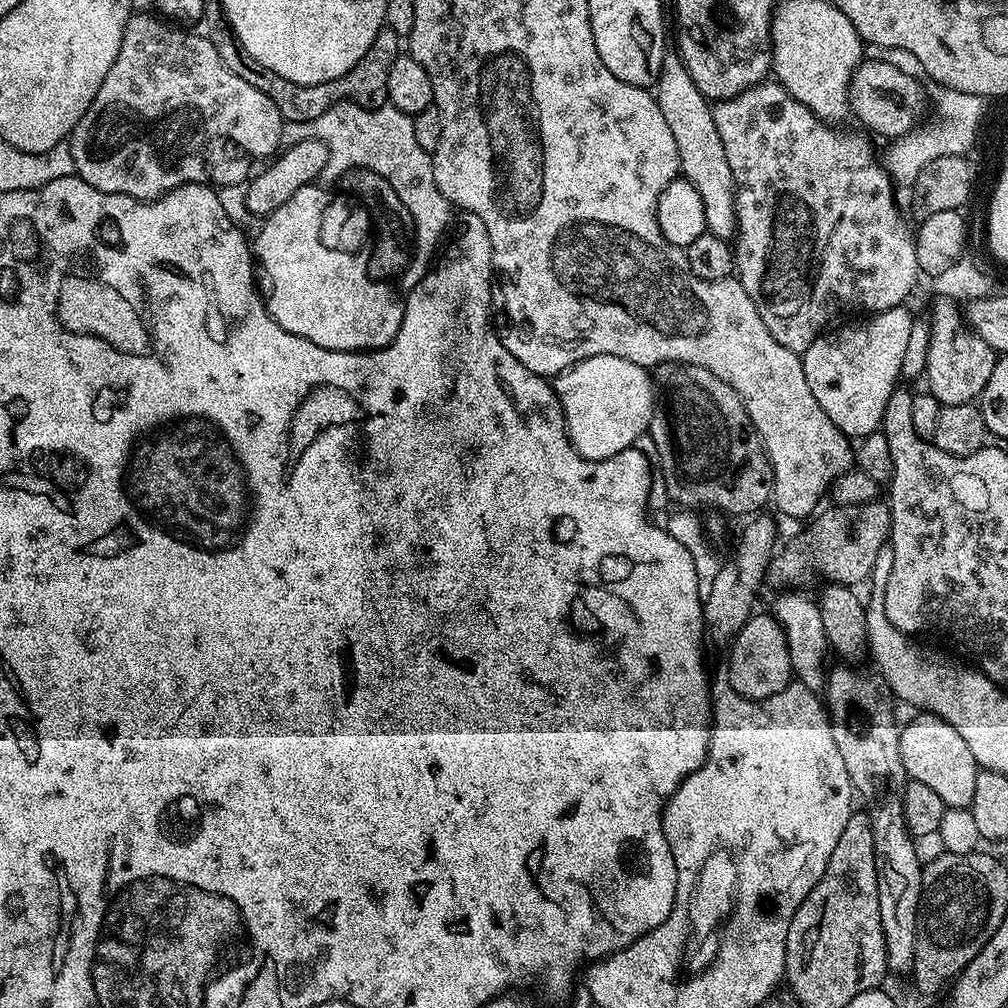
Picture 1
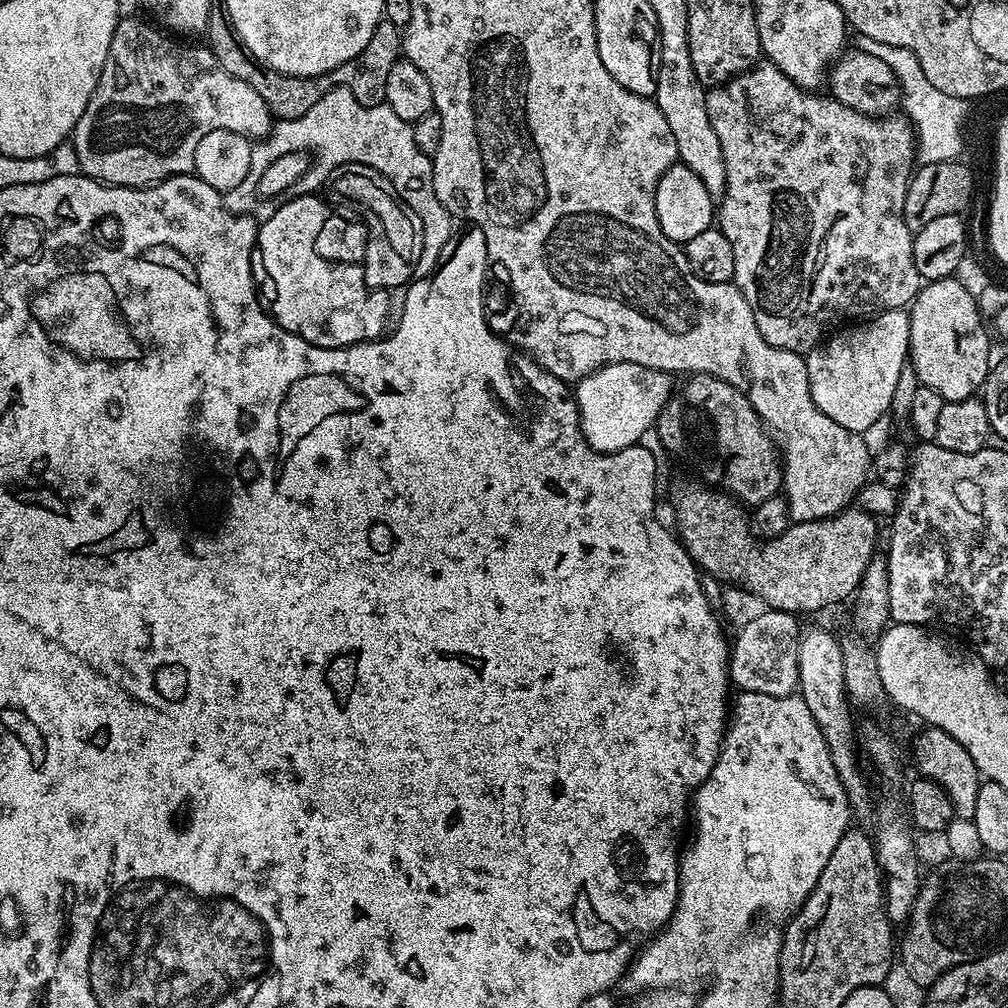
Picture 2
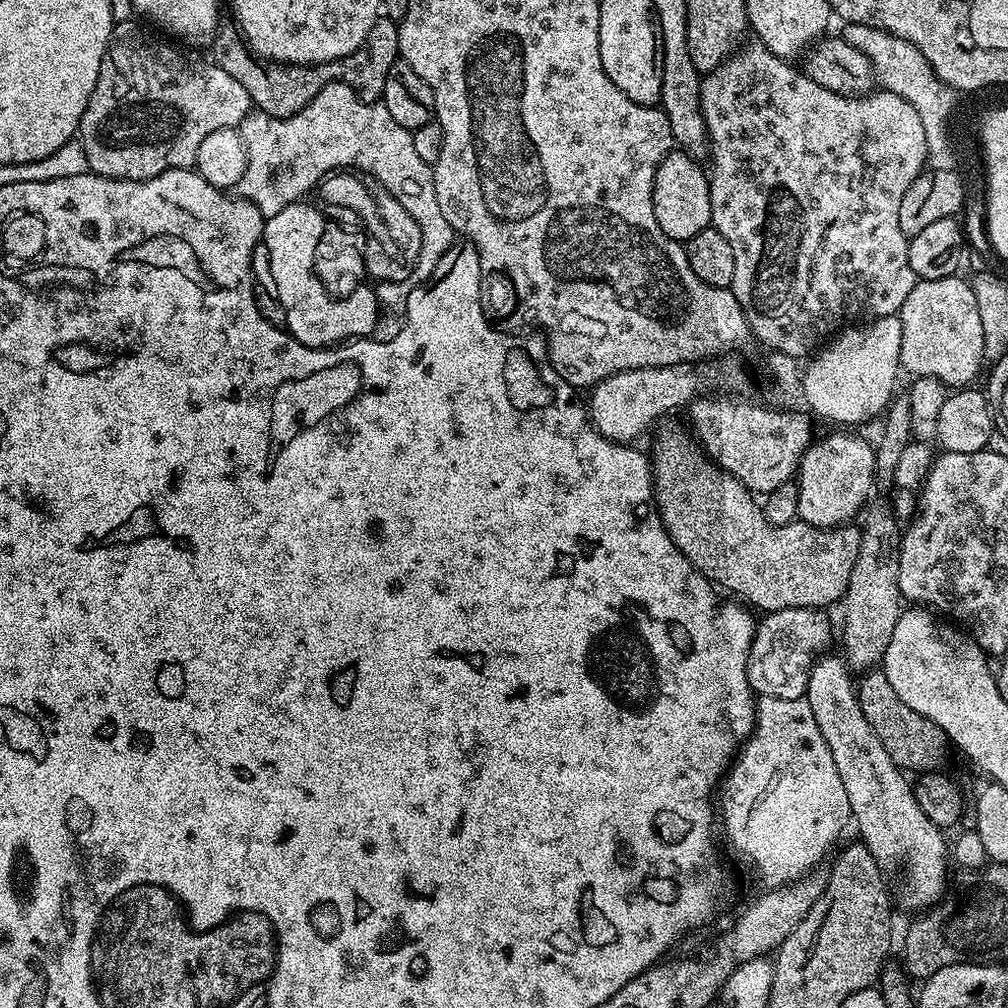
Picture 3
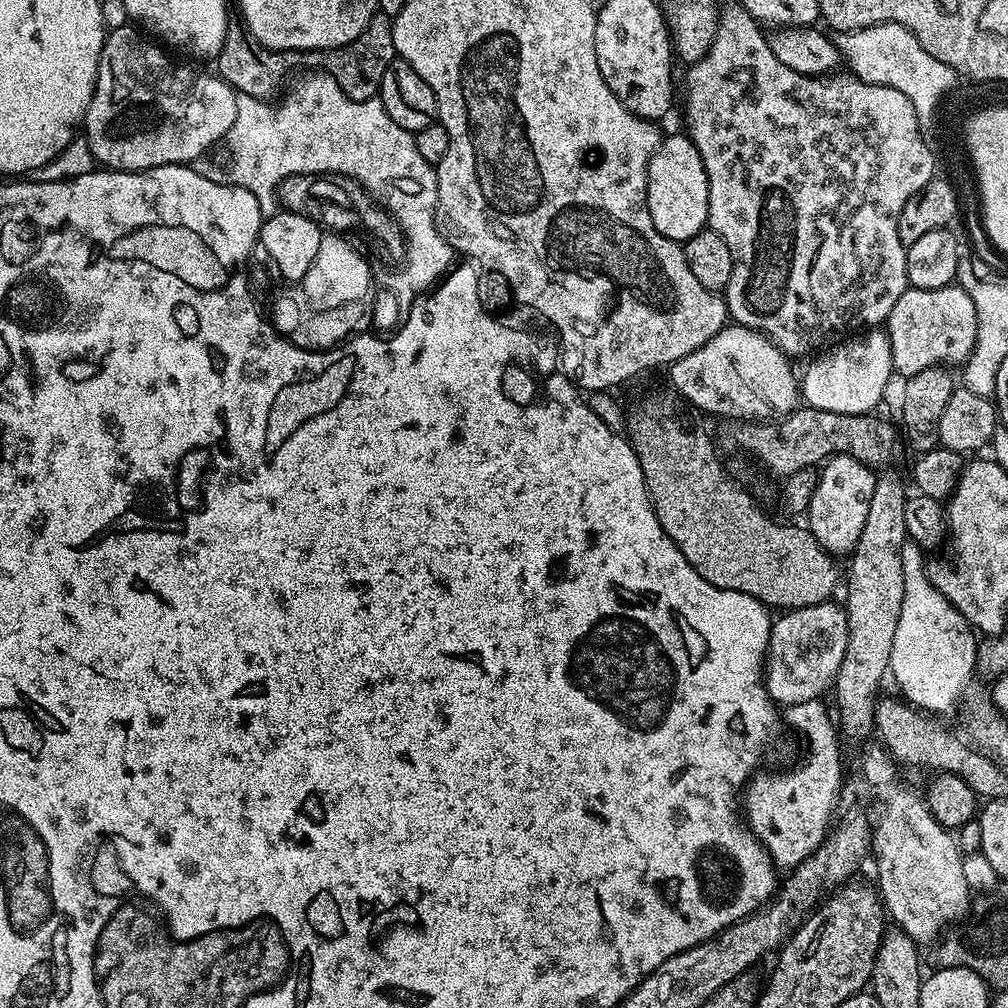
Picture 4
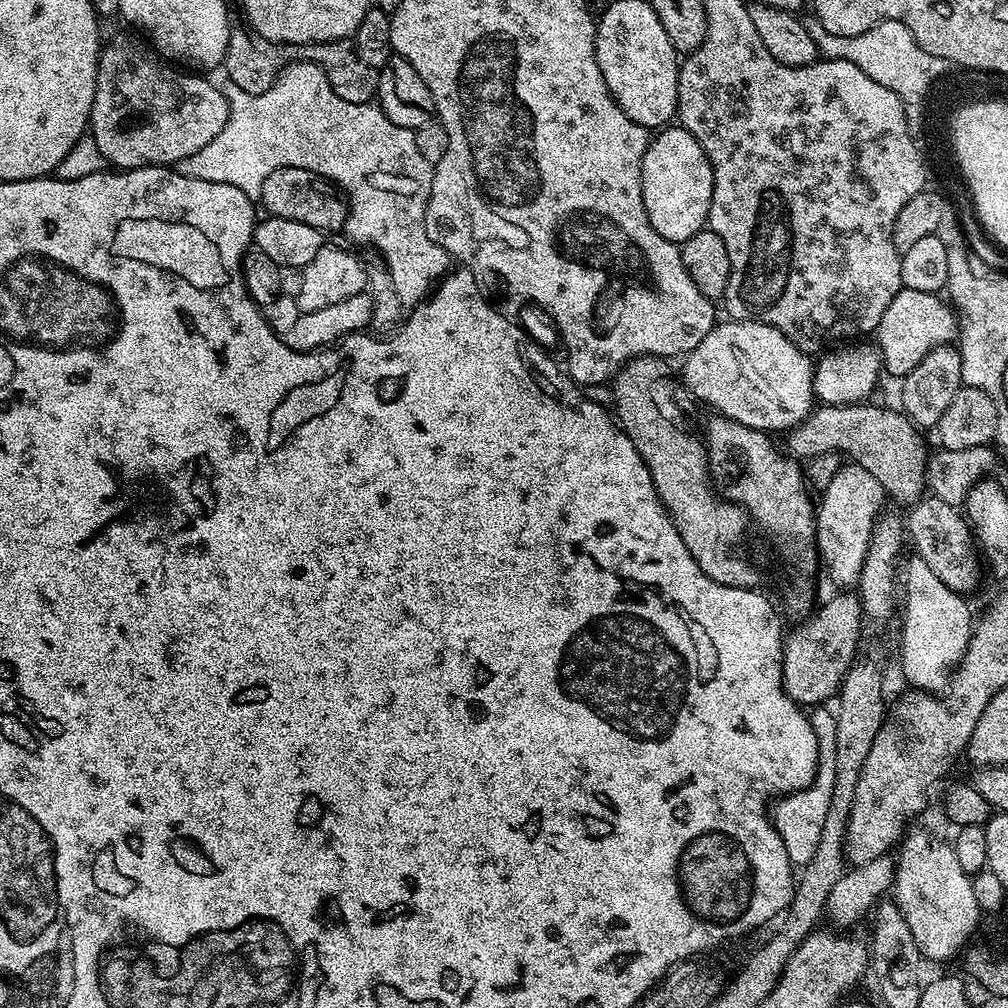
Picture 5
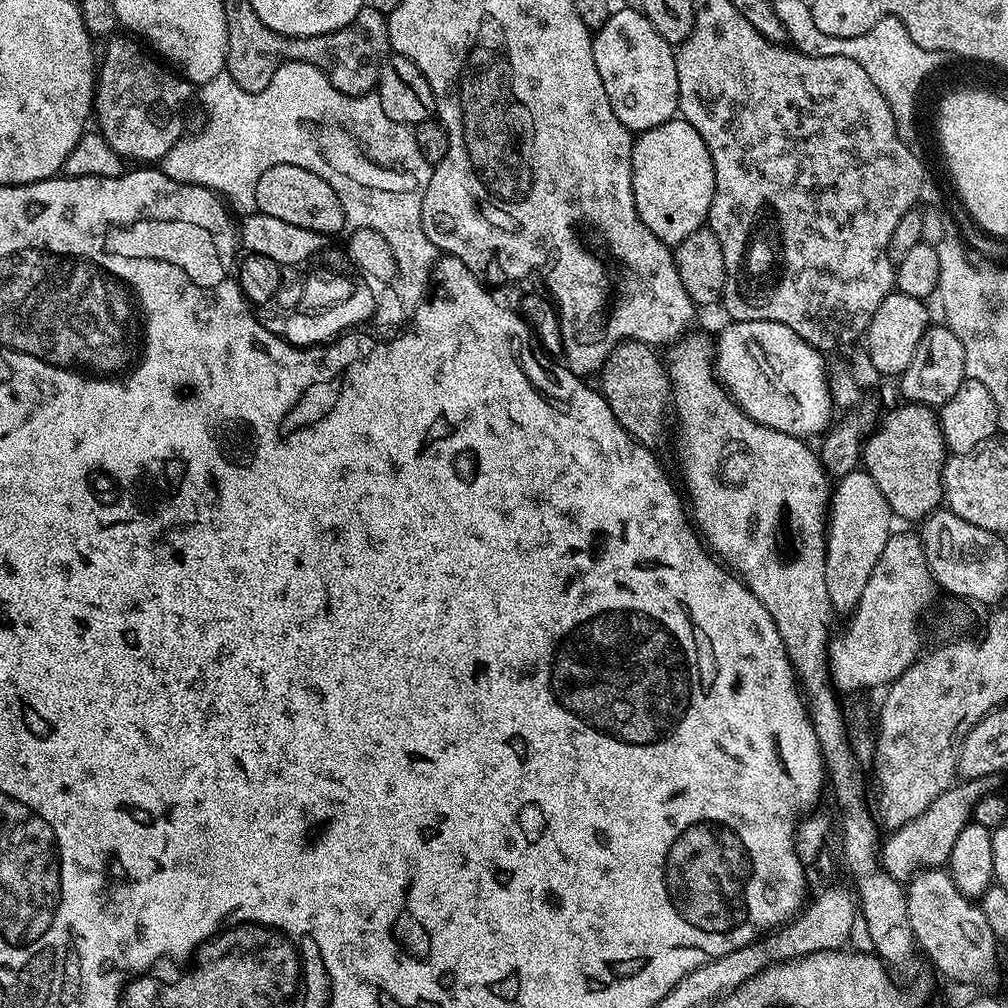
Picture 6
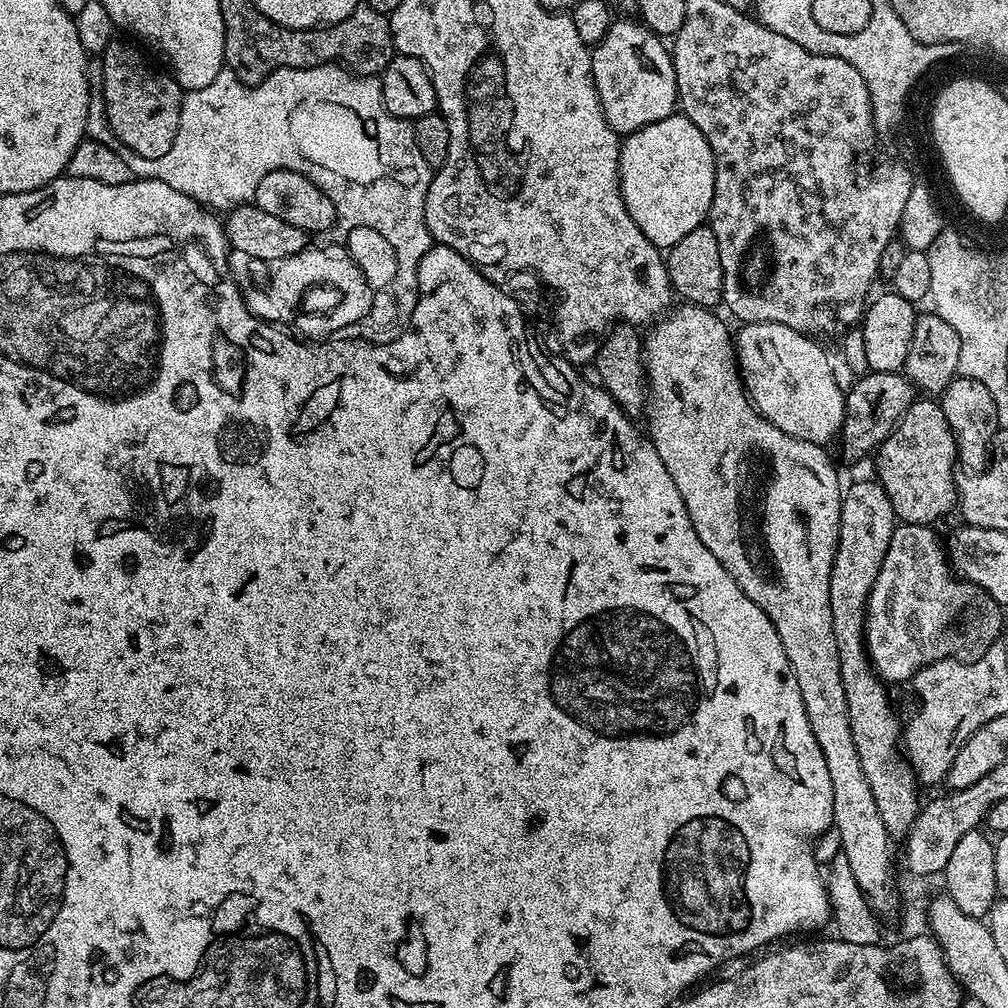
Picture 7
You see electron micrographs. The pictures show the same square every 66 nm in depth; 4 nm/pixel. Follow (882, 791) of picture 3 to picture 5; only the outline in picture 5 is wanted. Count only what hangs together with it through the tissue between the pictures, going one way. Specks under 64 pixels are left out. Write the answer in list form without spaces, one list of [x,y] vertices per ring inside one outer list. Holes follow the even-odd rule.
[[[911,832],[899,841],[900,853],[894,856],[891,895],[926,960],[939,962],[952,960],[955,956],[957,959],[977,935],[976,927],[982,918],[972,889],[973,877],[962,870],[962,862],[958,862],[958,854],[951,843],[943,844],[928,832]]]

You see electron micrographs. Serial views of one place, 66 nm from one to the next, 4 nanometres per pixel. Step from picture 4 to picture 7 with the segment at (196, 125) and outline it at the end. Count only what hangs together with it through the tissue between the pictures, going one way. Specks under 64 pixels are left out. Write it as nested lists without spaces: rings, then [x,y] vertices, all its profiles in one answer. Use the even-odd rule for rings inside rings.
[[[113,38],[102,54],[102,99],[108,125],[120,142],[142,158],[162,158],[178,134],[182,89],[167,71],[159,72],[144,61],[136,48]]]

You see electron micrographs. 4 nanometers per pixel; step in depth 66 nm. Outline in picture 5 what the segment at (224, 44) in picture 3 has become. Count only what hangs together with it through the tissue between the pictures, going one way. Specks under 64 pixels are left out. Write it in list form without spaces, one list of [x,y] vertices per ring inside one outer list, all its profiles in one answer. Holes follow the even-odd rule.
[[[375,6],[366,18],[362,18],[354,34],[325,44],[275,44],[241,24],[231,25],[222,68],[228,71],[227,79],[231,84],[255,96],[270,90],[280,73],[292,64],[317,64],[328,75],[338,98],[355,104],[367,104],[376,96],[382,70],[388,65],[388,57],[393,55],[389,13]]]

